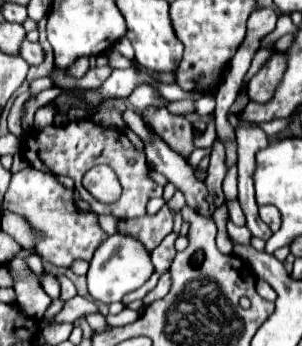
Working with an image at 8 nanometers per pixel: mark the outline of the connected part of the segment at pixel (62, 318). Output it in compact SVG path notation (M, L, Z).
M74 296L72 300L66 302L64 310L52 322L74 322L76 318L80 318L88 312L96 312L96 304L90 302L90 300L84 300L80 296Z

